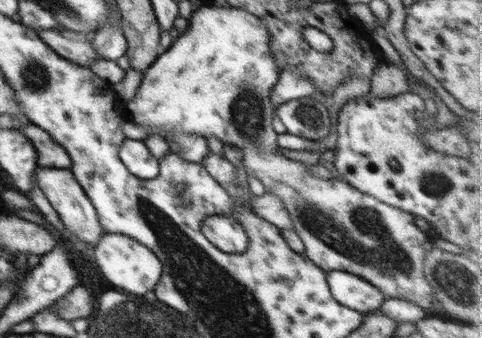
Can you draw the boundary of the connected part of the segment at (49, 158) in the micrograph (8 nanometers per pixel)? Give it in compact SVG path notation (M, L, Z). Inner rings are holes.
M32 124L20 126L16 130L21 131L25 137L29 137L31 143L35 145L39 167L70 168L72 162L69 153L46 130Z

